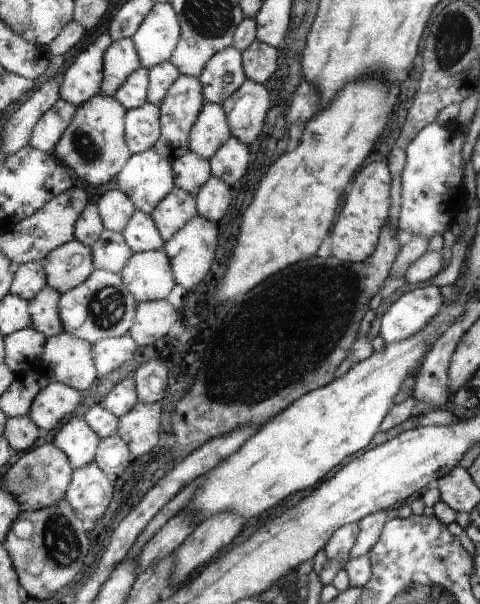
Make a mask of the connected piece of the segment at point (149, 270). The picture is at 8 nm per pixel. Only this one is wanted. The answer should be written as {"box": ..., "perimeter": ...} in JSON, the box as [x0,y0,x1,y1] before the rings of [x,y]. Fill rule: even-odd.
{"box":[119,250,176,302],"perimeter":[[[152,250],[133,252],[119,273],[138,302],[156,301],[168,297],[176,279],[167,252]]]}

